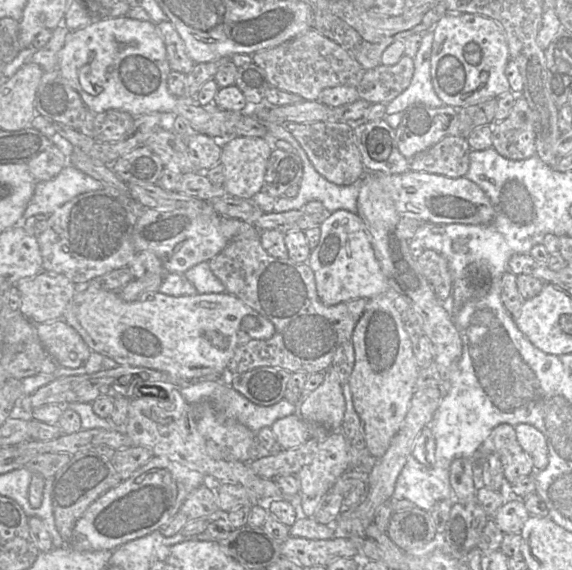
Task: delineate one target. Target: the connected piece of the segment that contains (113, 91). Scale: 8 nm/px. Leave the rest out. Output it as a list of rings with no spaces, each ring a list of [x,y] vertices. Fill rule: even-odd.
[[[127,16],[95,18],[89,25],[77,30],[70,31],[66,36],[65,43],[62,49],[58,53],[58,70],[60,71],[62,77],[66,79],[67,82],[80,94],[87,110],[90,110],[95,114],[109,109],[128,112],[133,117],[152,112],[173,113],[176,116],[183,117],[185,120],[191,123],[191,121],[195,117],[204,113],[204,107],[200,106],[195,101],[195,97],[175,96],[169,92],[168,76],[171,72],[171,68],[167,60],[166,47],[163,38],[156,27],[156,23],[153,22],[152,20],[142,21],[142,20],[132,19]]]

